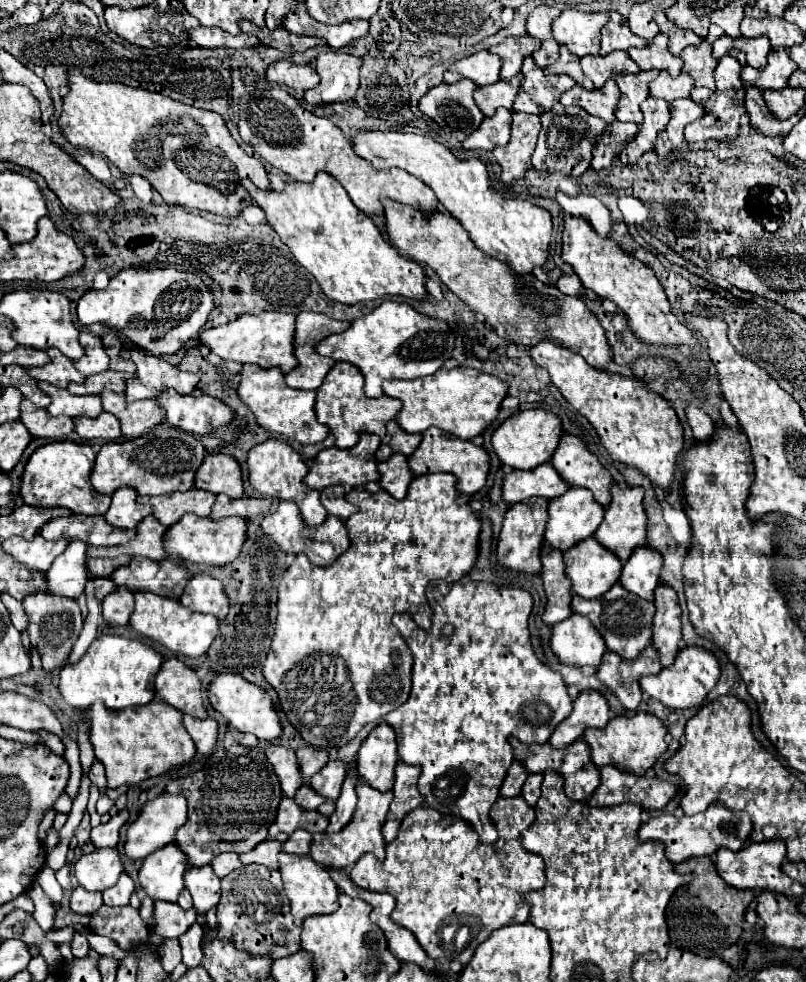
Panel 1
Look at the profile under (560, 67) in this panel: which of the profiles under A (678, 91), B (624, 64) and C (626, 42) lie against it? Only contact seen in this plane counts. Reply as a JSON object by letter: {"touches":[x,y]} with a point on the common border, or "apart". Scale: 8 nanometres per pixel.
{"A":"apart","B":{"touches":[585,74]},"C":"apart"}

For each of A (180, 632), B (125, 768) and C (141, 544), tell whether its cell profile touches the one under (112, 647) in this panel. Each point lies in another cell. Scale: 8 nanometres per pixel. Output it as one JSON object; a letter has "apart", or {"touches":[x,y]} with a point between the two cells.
{"A":{"touches":[145,640]},"B":{"touches":[119,709]},"C":"apart"}

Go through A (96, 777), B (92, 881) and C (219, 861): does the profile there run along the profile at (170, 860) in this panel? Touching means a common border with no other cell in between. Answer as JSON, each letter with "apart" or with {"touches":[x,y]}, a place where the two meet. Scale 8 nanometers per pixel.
{"A":"apart","B":"apart","C":"apart"}

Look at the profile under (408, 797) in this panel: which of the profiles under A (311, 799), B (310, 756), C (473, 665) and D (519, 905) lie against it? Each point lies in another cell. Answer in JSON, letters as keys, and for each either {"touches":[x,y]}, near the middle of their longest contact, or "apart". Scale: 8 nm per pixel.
{"A":"apart","B":"apart","C":{"touches":[418,777]},"D":{"touches":[400,823]}}

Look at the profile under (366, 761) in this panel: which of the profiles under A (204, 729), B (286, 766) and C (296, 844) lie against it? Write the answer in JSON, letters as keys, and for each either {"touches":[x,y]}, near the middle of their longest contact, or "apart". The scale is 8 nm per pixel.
{"A":"apart","B":"apart","C":"apart"}

